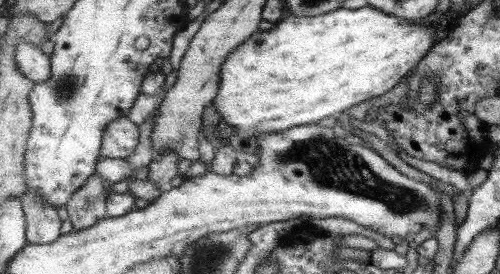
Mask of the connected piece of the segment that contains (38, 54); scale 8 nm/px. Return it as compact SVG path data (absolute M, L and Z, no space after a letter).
M21 43L17 49L16 59L24 73L35 83L44 83L52 75L52 56L44 54L40 47L31 43Z

